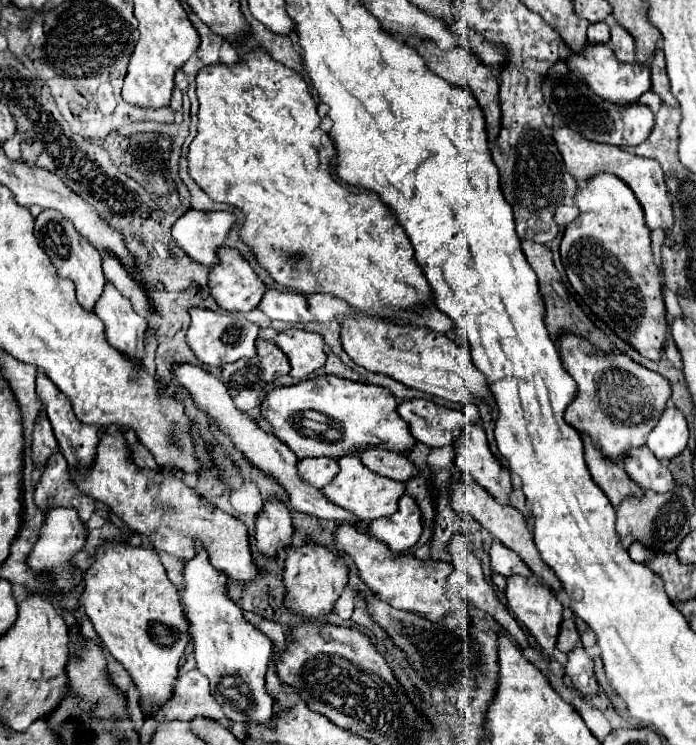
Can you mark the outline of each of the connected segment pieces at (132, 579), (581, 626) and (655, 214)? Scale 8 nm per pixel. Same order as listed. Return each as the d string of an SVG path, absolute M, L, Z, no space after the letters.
M110 543L96 553L96 563L86 571L84 577L84 595L82 605L86 615L96 627L104 647L110 655L122 663L122 667L130 673L138 693L140 693L140 707L146 717L154 717L162 705L174 695L174 685L178 679L180 659L184 649L190 641L188 633L188 619L180 605L176 587L166 577L166 569L160 563L160 557L150 547L132 547L130 543Z
M576 619L576 627L578 627L578 631L580 631L582 645L584 645L586 649L594 647L594 645L596 645L596 635L594 635L594 631L592 631L592 629L582 621L582 619Z
M560 127L560 129L552 129L554 141L560 149L560 155L564 159L564 165L568 169L568 173L576 179L576 181L588 181L592 175L598 173L612 173L616 177L620 177L636 195L636 199L640 201L644 215L646 215L646 225L648 229L670 229L672 227L672 201L668 200L668 189L664 183L664 173L662 167L656 159L648 159L648 157L636 157L630 155L626 151L622 151L616 145L606 145L606 143L592 143L588 139L584 139L582 135L576 135L576 131L568 129L568 127Z

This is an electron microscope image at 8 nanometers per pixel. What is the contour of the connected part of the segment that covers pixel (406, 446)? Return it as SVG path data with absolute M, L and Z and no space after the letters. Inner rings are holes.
M326 375L290 387L276 387L262 403L262 417L272 425L274 435L292 447L298 459L338 459L368 447L408 453L416 439L408 431L408 423L396 413L396 405L394 395L384 387Z

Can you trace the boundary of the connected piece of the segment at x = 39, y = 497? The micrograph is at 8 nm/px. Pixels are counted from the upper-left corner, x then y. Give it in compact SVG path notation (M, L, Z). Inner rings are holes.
M56 451L48 459L46 469L42 473L42 481L34 491L34 501L42 511L54 505L72 507L78 511L84 523L90 519L90 515L96 509L96 501L90 495L84 495L82 491L78 491L76 483L68 473L68 463L60 451Z

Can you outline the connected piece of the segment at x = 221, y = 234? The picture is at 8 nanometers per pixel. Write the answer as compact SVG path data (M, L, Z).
M190 209L174 223L172 237L194 261L202 265L216 265L216 251L224 245L234 223L236 217L228 211L206 213Z

